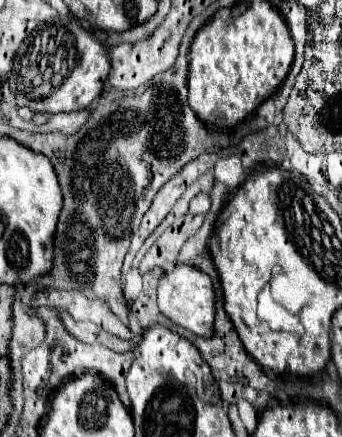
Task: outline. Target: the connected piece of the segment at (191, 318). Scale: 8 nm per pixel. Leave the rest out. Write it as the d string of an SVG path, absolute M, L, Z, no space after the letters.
M176 265L172 271L166 271L158 283L158 307L160 311L174 321L176 325L184 327L186 331L198 337L210 337L214 325L214 287L208 275L192 265Z

